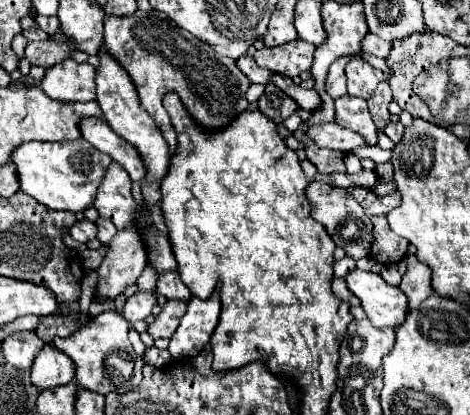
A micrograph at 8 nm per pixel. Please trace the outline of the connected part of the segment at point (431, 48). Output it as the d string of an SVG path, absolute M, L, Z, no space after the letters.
M428 31L428 35L410 35L408 39L404 39L404 41L392 45L392 53L388 55L386 63L388 63L388 67L392 69L394 77L392 77L388 83L390 83L390 87L392 87L394 101L396 101L404 111L408 111L414 119L420 117L420 119L426 119L426 121L434 123L434 119L432 119L430 109L426 107L426 103L418 101L418 97L414 95L414 91L412 91L412 81L414 81L424 69L428 69L430 65L436 65L436 63L440 63L442 59L448 59L448 57L452 57L452 41L450 41L448 37L444 37L444 35L440 35L440 33L434 33L434 31Z

